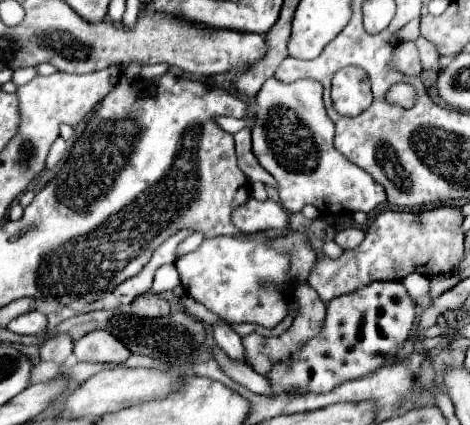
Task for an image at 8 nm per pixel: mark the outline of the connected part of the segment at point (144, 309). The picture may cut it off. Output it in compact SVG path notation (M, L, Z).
M143 293L131 303L131 311L139 317L165 317L169 313L169 301L159 299L157 293Z

